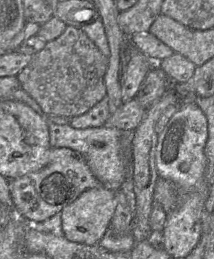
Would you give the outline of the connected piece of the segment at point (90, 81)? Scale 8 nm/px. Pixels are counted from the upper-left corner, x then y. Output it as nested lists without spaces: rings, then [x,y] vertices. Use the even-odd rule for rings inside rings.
[[[67,26],[55,40],[33,55],[31,62],[16,76],[47,115],[64,116],[69,120],[86,113],[105,96],[104,77],[109,59],[84,33],[82,28]]]

